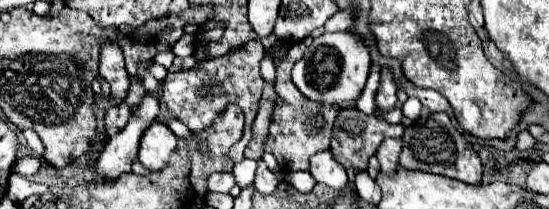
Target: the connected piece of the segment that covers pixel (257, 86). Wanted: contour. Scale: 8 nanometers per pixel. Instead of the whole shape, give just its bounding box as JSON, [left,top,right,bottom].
[161,40,265,164]

